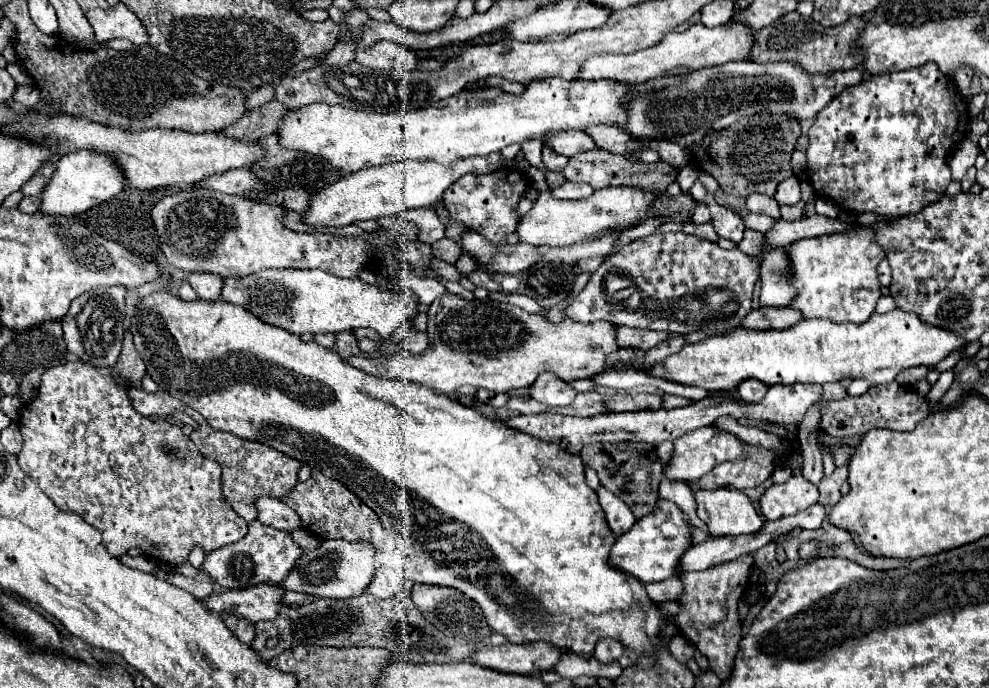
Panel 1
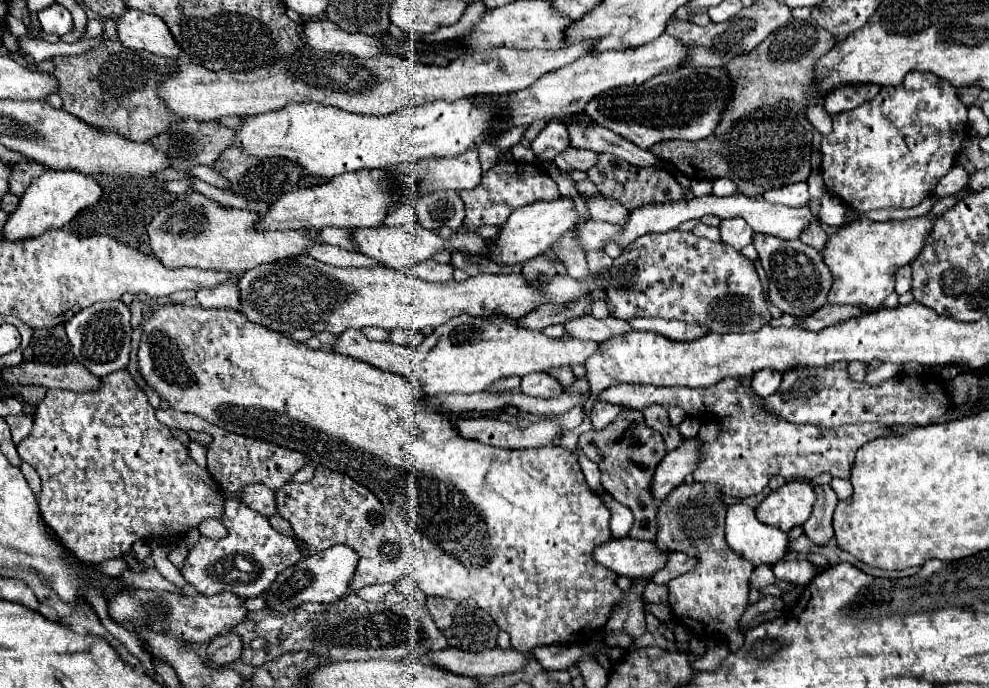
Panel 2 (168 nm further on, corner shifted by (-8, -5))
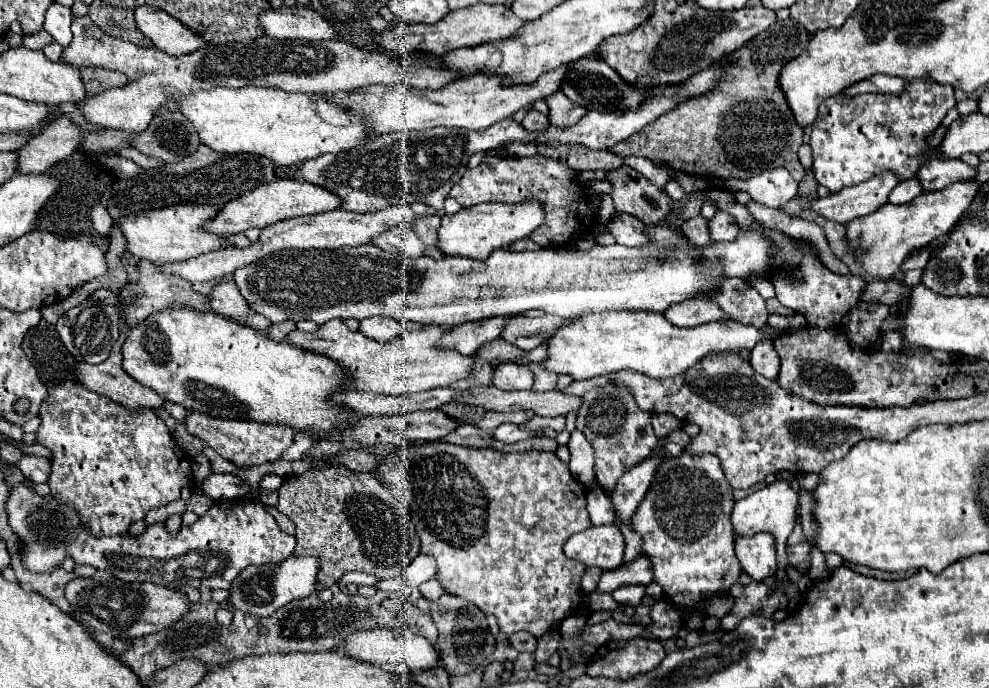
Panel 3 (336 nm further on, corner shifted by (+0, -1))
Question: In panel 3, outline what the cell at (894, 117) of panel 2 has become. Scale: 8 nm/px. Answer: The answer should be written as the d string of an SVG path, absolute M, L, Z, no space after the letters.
M908 81L908 93L904 97L880 97L872 93L862 93L856 97L842 95L824 101L818 109L818 117L812 123L810 147L814 153L814 175L820 185L828 187L830 193L838 193L844 187L858 185L876 173L888 169L910 179L918 173L920 161L918 155L926 151L926 137L942 123L948 109L956 105L954 89L950 85L932 85L932 81Z

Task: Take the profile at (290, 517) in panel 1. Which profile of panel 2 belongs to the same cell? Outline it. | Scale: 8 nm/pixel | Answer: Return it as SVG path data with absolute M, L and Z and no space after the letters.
M250 485L248 489L244 489L238 495L242 497L242 501L248 507L252 507L258 513L262 513L264 517L276 515L276 499L274 499L274 493L270 489L264 489L262 485Z

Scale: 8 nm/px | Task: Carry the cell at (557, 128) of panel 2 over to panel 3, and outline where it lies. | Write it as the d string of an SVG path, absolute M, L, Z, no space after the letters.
M528 109L526 115L524 115L524 119L522 119L522 125L524 125L528 131L540 131L540 129L544 129L544 125L548 125L548 123L550 123L548 117L542 115L542 113L538 113L536 109Z

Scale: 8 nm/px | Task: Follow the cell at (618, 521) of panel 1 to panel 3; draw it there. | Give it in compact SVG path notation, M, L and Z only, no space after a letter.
M594 489L586 497L586 509L590 515L592 525L610 525L614 523L614 509L612 501L602 489Z

